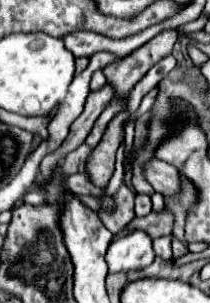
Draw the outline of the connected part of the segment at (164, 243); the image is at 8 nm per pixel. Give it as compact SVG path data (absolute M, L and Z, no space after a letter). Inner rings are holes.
M164 236L164 238L156 238L156 240L154 240L154 252L156 252L156 256L160 256L160 258L164 258L164 260L172 260L170 236Z

